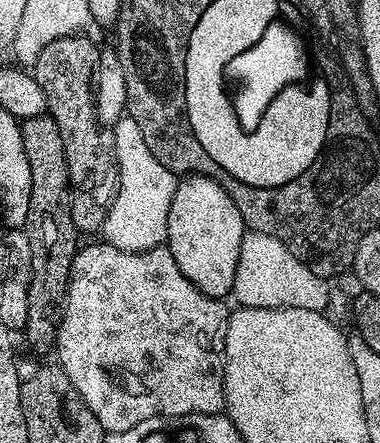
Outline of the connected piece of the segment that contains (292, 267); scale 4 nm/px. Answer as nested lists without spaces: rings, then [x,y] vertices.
[[[246,232],[239,248],[239,264],[235,268],[235,284],[232,297],[238,298],[241,306],[251,308],[307,308],[324,311],[329,302],[330,283],[315,276],[303,260],[299,260],[270,234]]]

